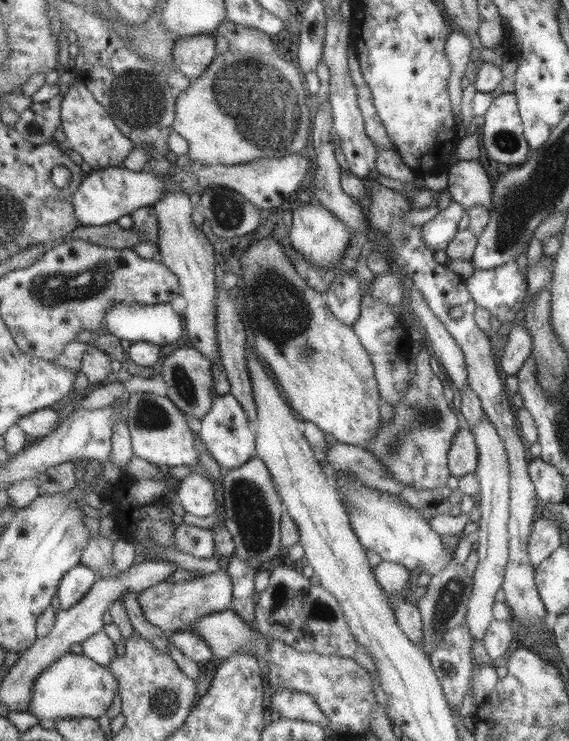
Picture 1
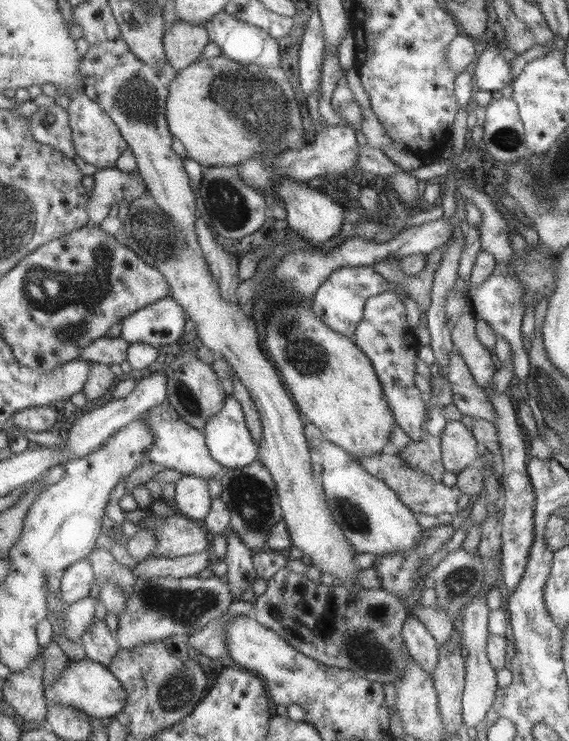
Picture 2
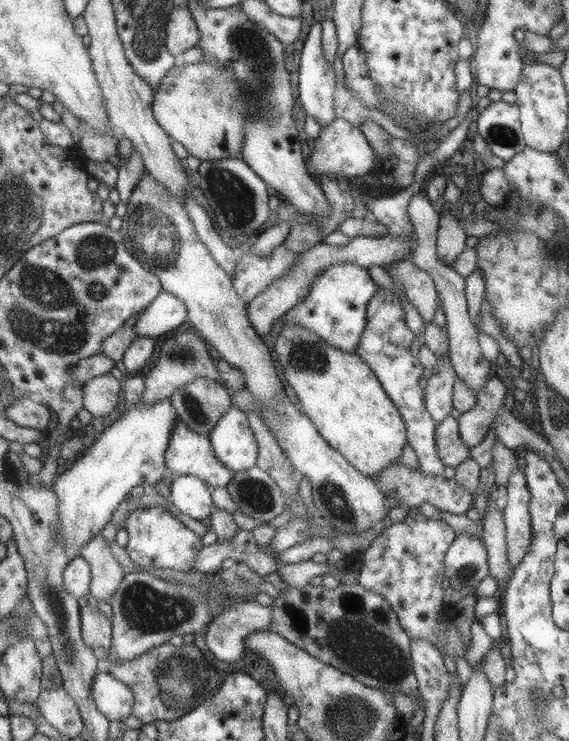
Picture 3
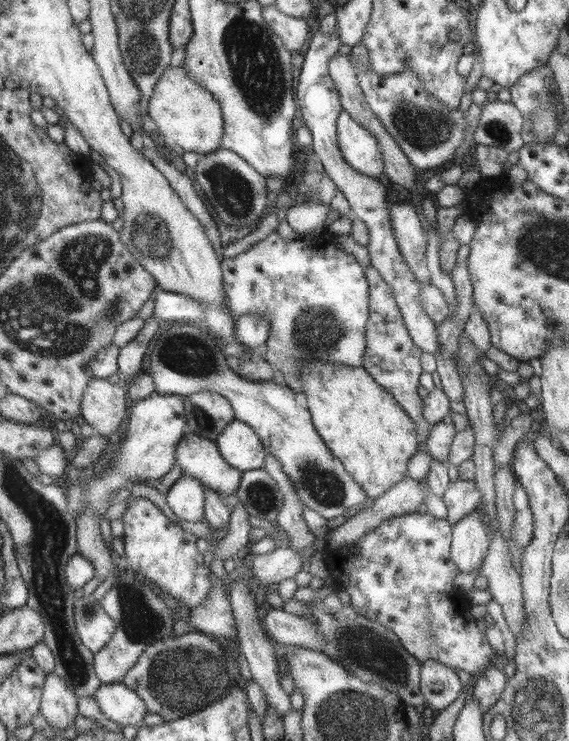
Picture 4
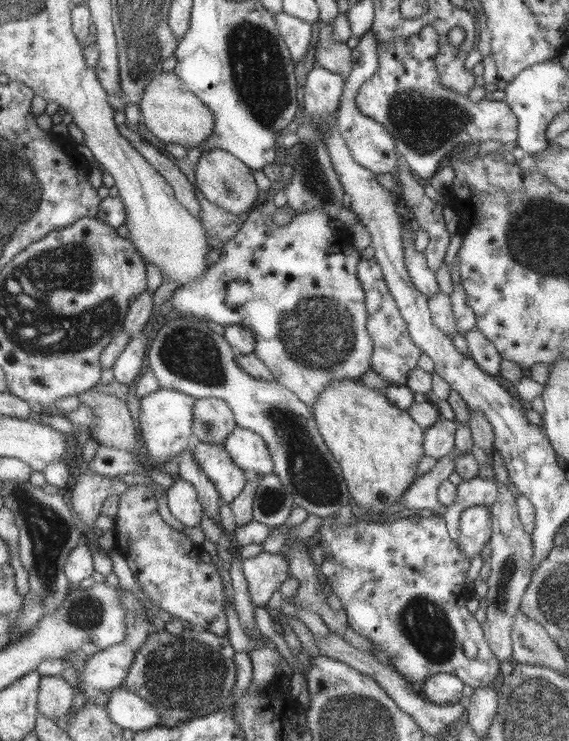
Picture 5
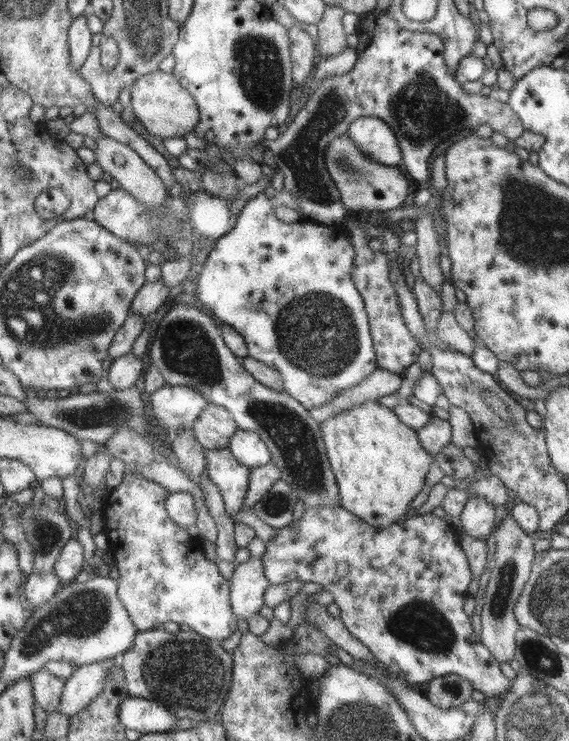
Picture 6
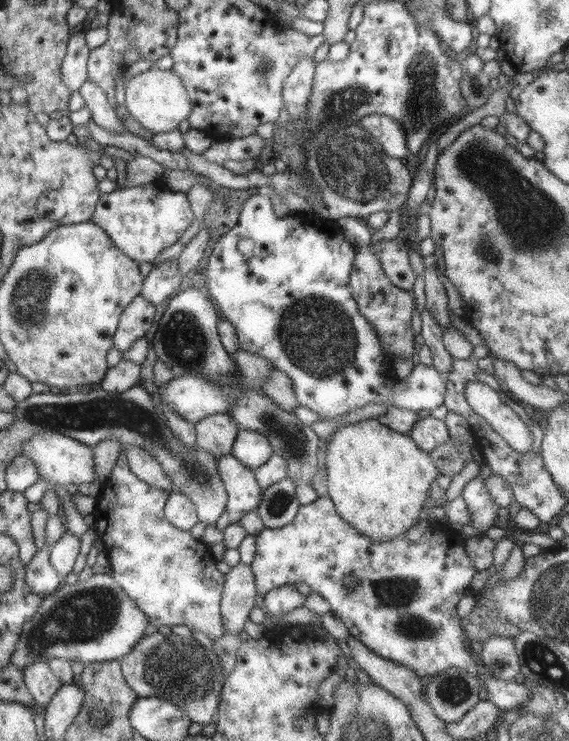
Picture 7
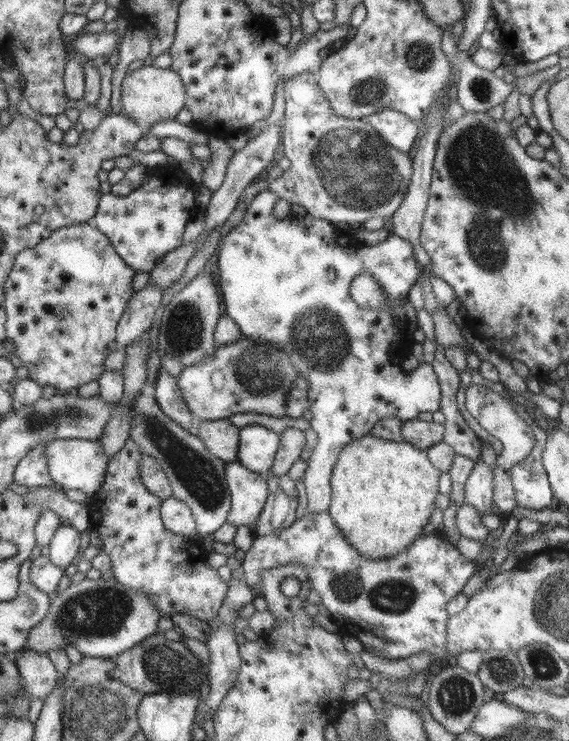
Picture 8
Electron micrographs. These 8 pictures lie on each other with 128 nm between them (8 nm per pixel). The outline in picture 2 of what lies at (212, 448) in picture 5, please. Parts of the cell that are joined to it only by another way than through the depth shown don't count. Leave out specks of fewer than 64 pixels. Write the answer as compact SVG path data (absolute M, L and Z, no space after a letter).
M167 401L152 407L148 413L144 413L144 416L141 417L144 422L149 424L155 436L154 444L149 448L149 460L152 463L160 468L174 469L183 475L193 475L206 481L218 476L222 466L212 458L203 431L192 428Z

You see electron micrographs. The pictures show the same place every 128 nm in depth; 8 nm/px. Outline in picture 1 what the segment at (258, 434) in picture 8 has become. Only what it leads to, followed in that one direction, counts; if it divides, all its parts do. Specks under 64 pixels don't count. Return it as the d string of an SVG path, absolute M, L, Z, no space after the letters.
M231 393L216 397L212 402L212 407L208 410L208 414L200 422L201 441L220 467L229 470L240 468L254 456L255 433L253 426L249 423L242 405Z

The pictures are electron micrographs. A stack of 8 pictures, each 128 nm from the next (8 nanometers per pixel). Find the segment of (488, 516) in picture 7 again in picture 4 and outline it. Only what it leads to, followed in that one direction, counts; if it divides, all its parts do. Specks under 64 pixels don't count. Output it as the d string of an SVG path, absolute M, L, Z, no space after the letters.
M472 511L453 525L451 559L460 572L476 573L486 558L491 538L480 518L480 512Z

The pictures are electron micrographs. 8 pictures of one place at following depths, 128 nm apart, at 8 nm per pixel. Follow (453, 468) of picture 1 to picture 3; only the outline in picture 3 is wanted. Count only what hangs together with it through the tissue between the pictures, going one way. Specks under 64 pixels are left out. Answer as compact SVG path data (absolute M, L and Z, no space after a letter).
M451 415L435 426L435 441L441 462L448 467L458 467L468 457L468 448L459 437L459 422Z

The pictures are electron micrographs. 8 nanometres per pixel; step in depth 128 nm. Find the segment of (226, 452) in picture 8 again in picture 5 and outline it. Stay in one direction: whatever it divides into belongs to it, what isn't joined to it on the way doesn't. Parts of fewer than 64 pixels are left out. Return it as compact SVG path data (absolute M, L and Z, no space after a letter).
M197 399L192 412L193 434L202 442L222 444L237 427L234 414L224 400Z

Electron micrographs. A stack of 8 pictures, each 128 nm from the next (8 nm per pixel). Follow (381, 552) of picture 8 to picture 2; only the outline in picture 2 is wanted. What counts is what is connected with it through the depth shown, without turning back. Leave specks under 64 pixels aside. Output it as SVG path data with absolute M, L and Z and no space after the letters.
M296 297L284 300L268 300L270 311L266 321L266 342L272 363L297 405L299 412L308 422L317 426L324 438L349 452L354 458L372 456L389 450L389 440L395 427L395 418L384 397L384 390L376 375L374 366L356 346L355 341L338 334L324 324L313 313L311 306L304 306Z

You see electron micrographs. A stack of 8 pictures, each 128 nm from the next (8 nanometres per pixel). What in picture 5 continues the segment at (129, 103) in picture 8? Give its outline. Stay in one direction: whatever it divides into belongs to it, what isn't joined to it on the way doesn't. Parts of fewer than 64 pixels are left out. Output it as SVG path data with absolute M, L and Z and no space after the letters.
M173 72L156 74L151 83L143 88L139 108L145 124L152 134L165 143L176 143L187 149L199 147L212 136L215 123L213 112Z

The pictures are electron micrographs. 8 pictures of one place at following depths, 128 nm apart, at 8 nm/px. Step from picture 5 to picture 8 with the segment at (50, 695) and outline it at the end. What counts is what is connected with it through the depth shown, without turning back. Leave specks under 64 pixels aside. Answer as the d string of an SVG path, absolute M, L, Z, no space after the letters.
M24 649L17 659L19 674L31 699L48 696L59 682L57 670L47 653Z

